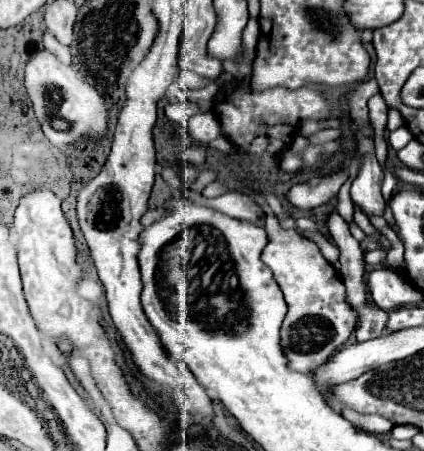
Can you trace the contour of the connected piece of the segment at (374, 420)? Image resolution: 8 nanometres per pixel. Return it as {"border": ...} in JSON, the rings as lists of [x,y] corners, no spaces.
{"border":[[[345,409],[341,413],[347,421],[351,421],[357,429],[365,431],[365,433],[373,433],[373,435],[381,435],[381,433],[389,433],[393,429],[393,423],[389,423],[387,419],[379,417],[379,415],[361,415],[361,413],[355,413],[355,411],[349,411]]]}

